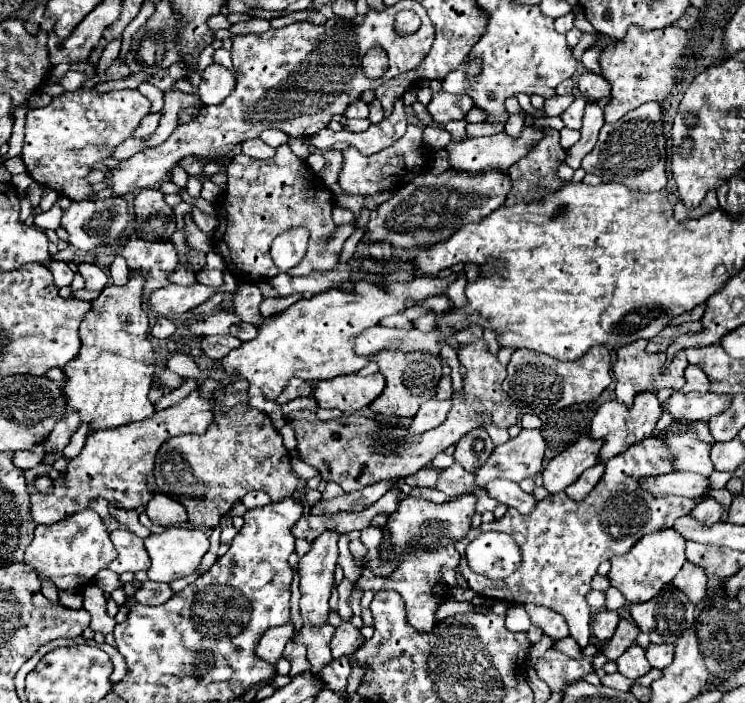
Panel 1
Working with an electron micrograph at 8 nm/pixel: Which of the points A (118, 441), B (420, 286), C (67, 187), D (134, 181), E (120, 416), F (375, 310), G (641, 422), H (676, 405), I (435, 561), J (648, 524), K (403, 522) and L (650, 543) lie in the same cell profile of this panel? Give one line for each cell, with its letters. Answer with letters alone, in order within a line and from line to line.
A
B F
C
D
E
G
H
I K
J
L

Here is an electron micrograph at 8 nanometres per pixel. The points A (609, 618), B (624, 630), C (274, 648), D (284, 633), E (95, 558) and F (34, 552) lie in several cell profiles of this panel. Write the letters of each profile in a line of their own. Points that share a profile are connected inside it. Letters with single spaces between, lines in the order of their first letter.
A
B
C D
E F

